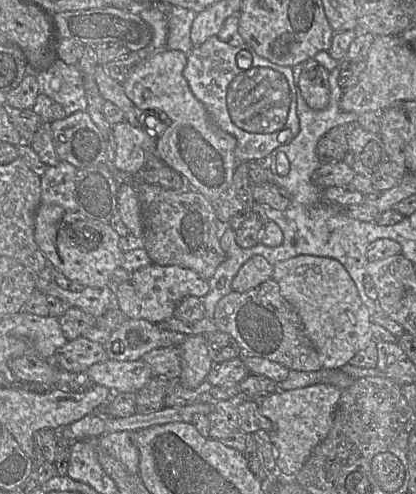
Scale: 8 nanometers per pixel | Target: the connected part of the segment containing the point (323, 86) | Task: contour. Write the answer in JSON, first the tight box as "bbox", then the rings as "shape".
{"bbox":[299,58,330,110],"shape":[[[314,58],[306,62],[299,88],[307,105],[314,110],[327,107],[330,99],[329,71]]]}

